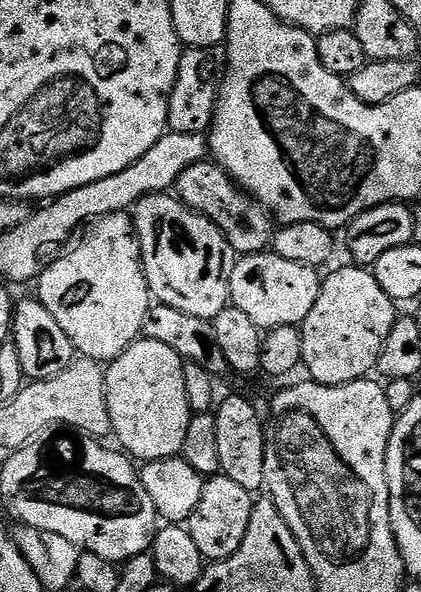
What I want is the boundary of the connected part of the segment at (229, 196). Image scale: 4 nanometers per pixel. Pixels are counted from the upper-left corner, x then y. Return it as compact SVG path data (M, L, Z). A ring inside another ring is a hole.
M206 160L187 168L187 172L183 172L177 181L175 194L184 206L215 223L238 255L263 254L272 247L275 233L273 215L242 189L234 178L230 178L216 161Z

